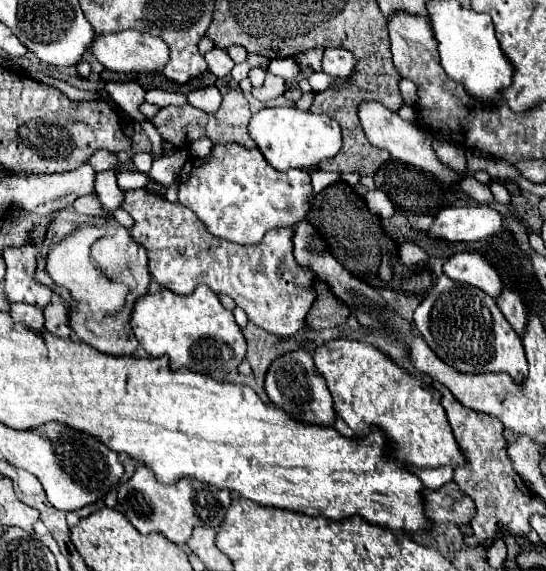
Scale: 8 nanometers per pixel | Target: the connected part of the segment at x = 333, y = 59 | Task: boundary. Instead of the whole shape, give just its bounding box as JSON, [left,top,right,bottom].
[322,49,354,77]

